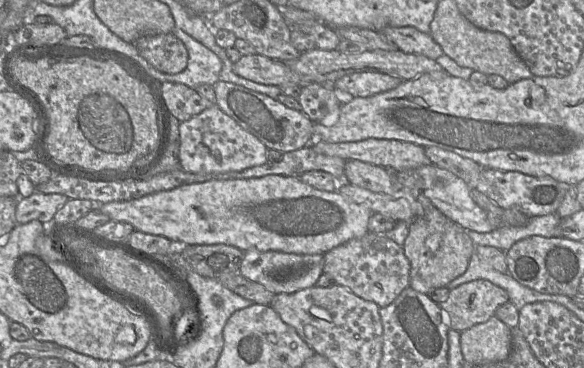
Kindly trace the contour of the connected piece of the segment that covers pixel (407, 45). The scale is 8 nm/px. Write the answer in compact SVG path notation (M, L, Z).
M411 26L386 27L380 33L404 53L423 55L433 60L444 54L441 46L430 34Z

